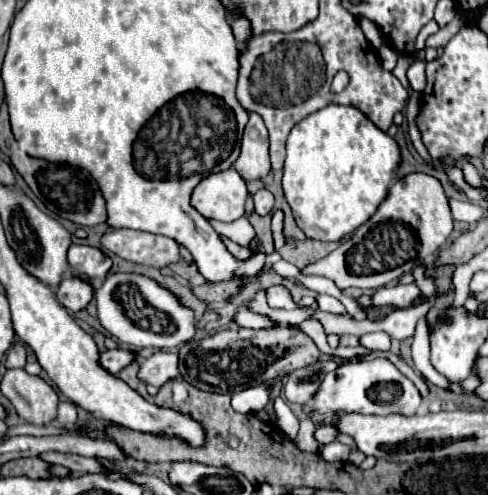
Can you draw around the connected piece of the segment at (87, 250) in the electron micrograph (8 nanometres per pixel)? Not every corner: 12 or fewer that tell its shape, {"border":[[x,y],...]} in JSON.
{"border":[[72,244],[68,262],[76,274],[106,276],[106,254]]}

